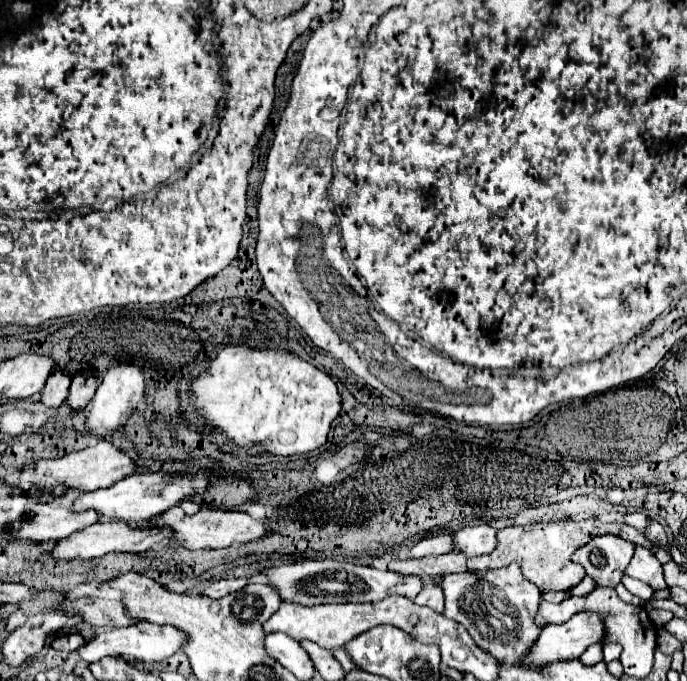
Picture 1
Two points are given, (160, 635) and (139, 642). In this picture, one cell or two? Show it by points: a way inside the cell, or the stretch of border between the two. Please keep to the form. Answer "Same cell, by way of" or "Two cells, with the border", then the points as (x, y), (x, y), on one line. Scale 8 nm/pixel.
Same cell, by way of (149, 641)

